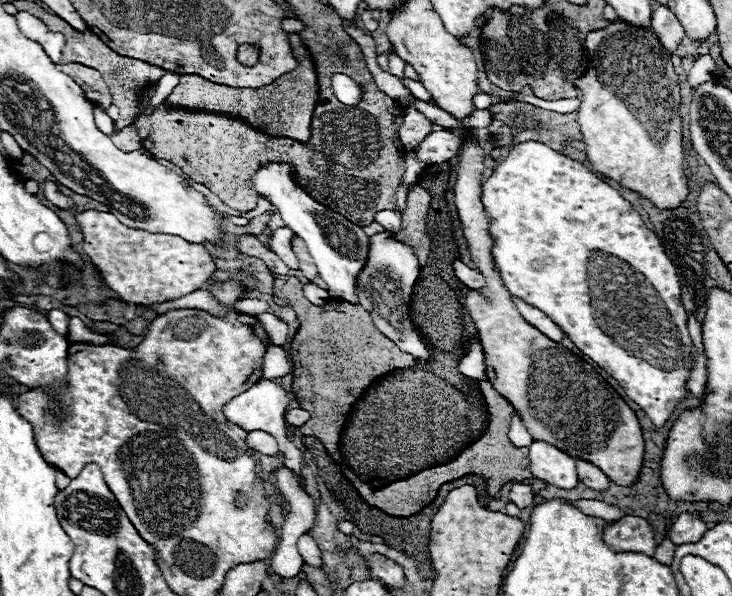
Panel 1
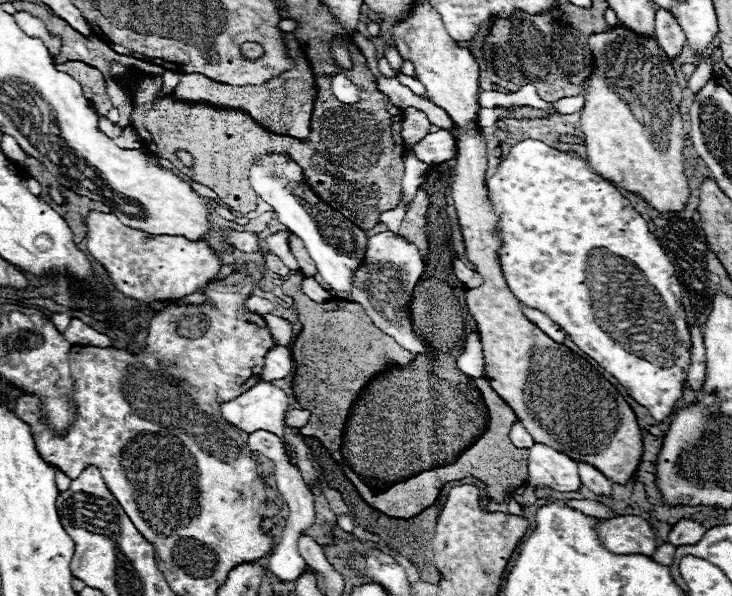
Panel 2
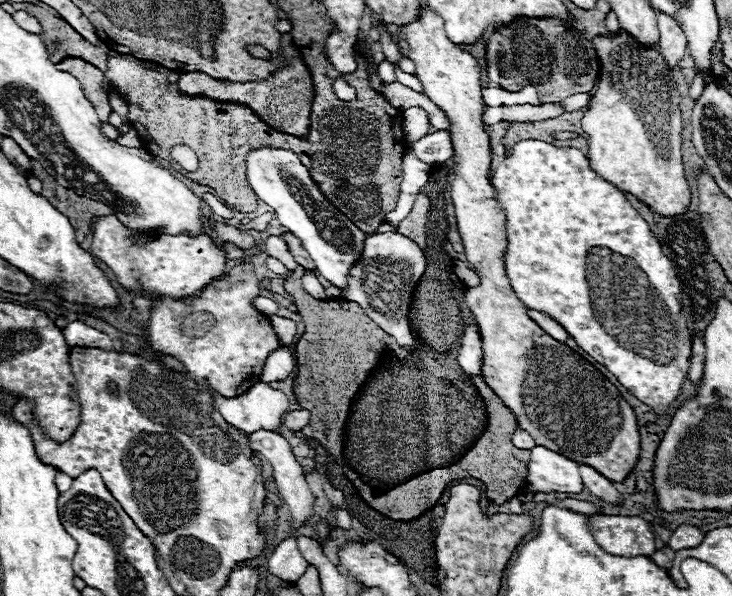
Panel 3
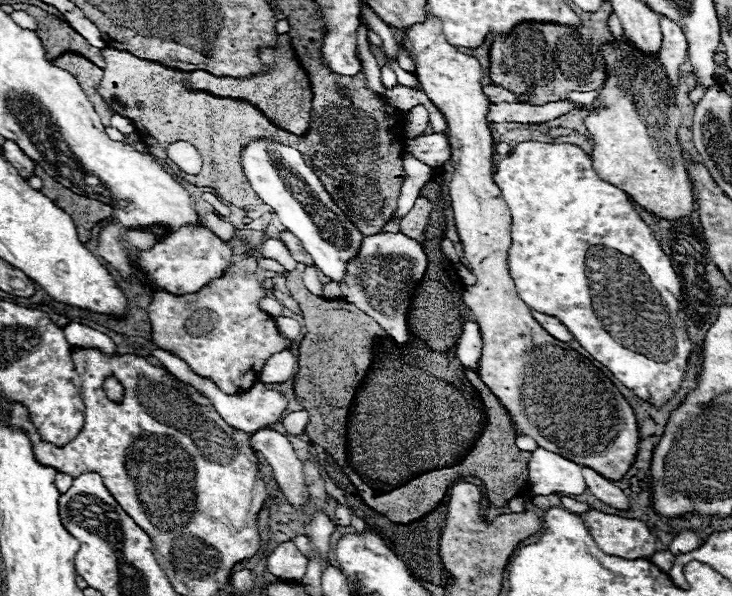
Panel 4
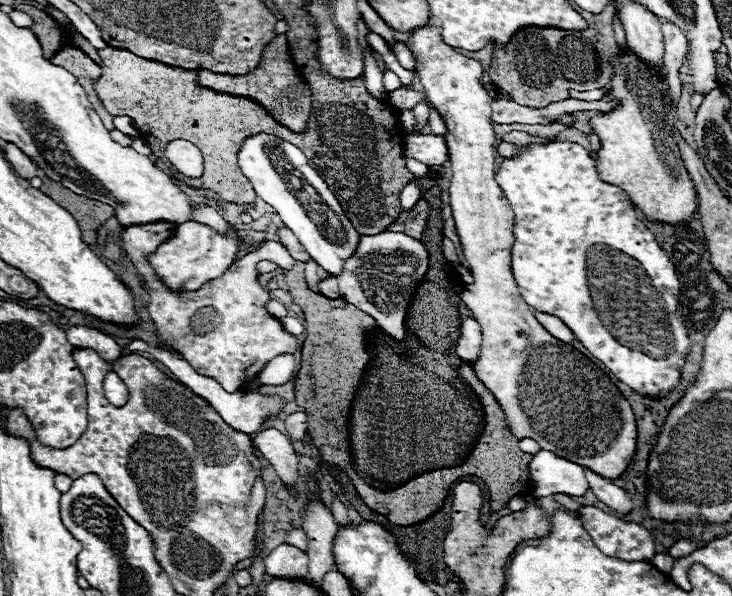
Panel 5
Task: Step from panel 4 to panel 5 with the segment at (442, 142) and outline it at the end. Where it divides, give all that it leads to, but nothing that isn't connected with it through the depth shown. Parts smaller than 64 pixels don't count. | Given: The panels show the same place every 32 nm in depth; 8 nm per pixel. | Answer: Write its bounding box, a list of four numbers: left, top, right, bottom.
[402,134,448,166]

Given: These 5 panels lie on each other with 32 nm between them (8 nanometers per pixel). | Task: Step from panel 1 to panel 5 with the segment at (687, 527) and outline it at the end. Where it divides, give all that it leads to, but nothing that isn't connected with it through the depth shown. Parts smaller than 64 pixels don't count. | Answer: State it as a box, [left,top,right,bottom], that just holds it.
[670,540,696,560]

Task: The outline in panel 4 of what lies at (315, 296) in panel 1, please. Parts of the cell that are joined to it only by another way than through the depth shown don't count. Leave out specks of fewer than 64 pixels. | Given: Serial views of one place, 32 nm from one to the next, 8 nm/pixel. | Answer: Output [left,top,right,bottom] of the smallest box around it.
[304,264,322,296]

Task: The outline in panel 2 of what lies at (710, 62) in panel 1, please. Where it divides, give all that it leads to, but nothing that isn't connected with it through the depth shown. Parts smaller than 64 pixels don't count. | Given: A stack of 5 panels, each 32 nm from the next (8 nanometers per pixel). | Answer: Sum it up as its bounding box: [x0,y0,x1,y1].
[688,58,712,96]

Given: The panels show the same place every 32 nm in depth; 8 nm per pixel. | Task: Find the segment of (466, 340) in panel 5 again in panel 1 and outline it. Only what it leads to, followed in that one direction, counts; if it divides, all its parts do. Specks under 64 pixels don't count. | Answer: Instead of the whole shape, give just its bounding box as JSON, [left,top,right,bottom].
[458,338,486,380]

